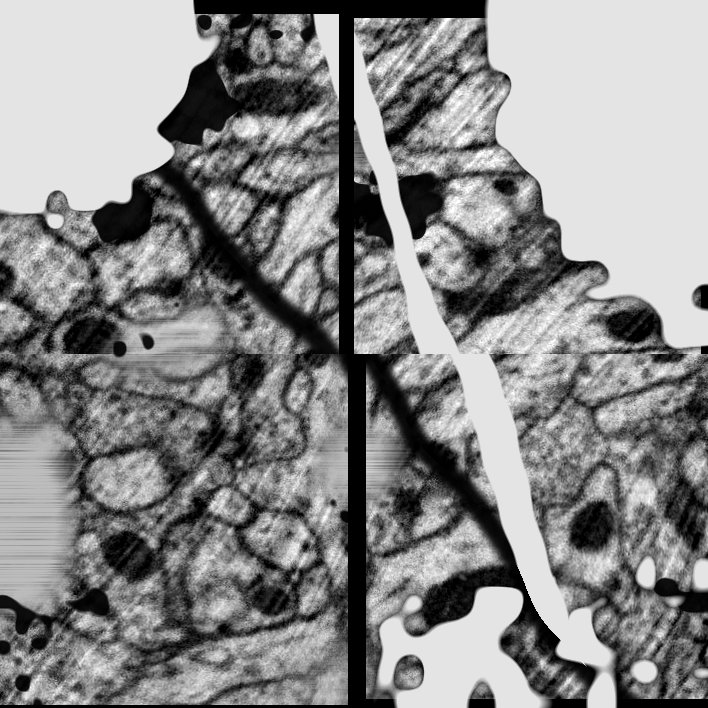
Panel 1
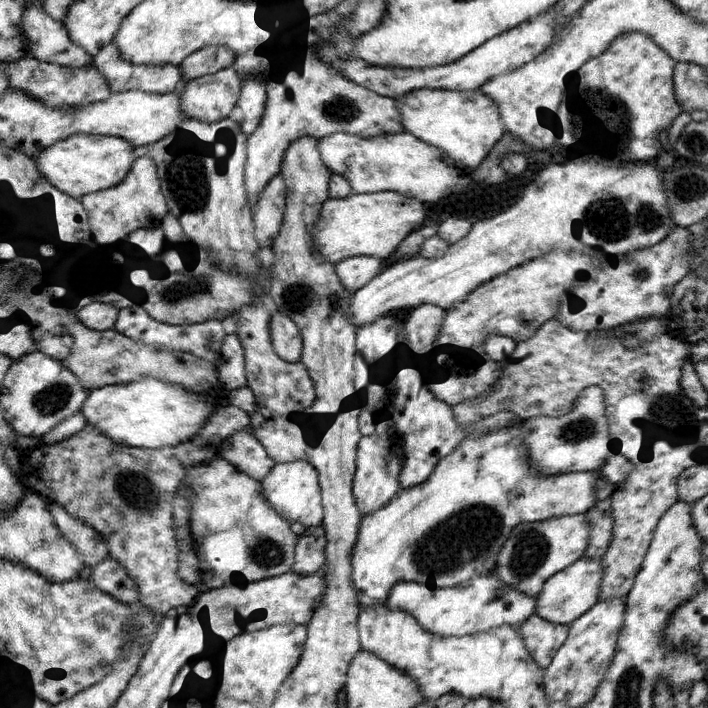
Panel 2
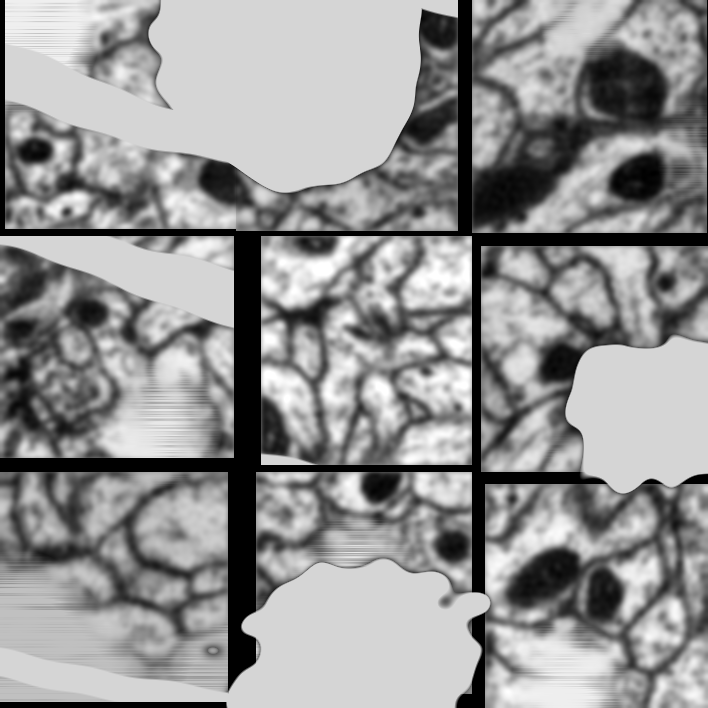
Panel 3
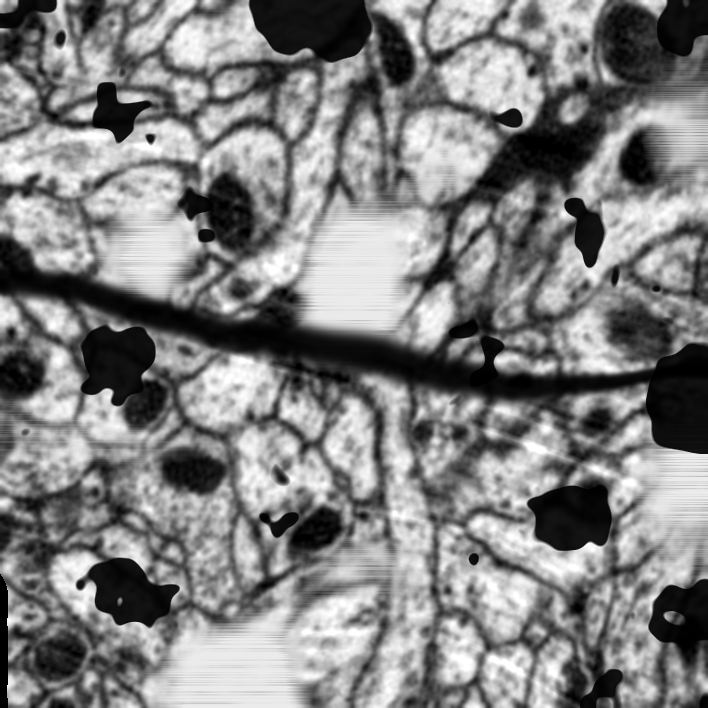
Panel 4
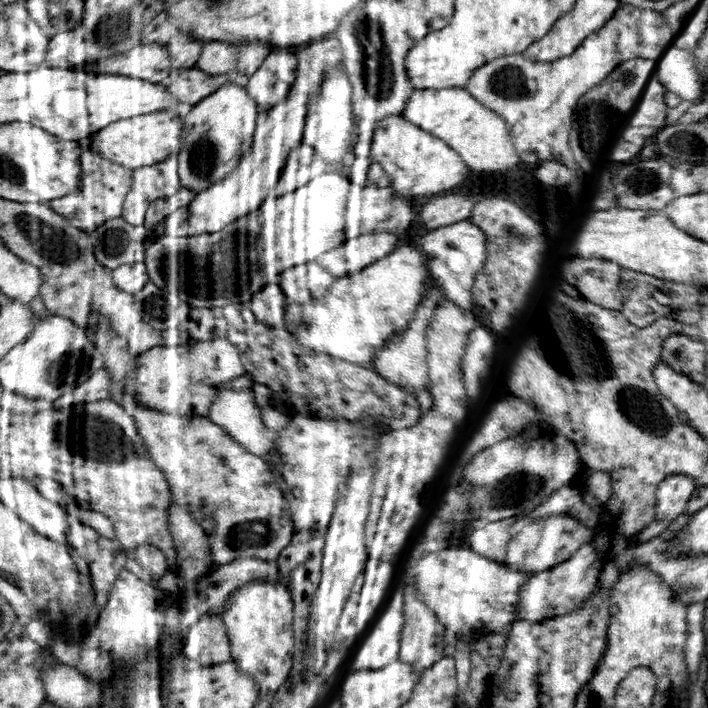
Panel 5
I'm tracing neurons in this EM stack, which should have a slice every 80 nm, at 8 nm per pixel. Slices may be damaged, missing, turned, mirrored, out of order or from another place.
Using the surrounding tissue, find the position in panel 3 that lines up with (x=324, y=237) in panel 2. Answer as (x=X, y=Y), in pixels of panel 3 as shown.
(x=413, y=460)

